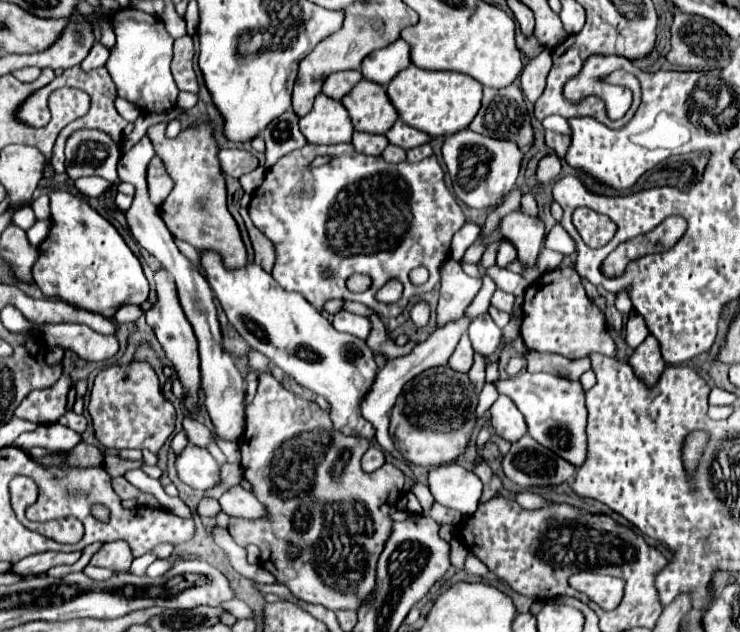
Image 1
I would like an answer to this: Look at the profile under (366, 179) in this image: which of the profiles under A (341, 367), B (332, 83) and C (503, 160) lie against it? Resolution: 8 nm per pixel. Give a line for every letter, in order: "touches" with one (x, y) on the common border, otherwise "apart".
A: touches (295, 291)
B: apart
C: touches (455, 197)

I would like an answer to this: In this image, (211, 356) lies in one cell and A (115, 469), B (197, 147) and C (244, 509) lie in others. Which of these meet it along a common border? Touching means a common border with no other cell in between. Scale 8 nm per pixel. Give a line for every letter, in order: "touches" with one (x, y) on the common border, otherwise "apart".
A: apart
B: touches (164, 223)
C: apart

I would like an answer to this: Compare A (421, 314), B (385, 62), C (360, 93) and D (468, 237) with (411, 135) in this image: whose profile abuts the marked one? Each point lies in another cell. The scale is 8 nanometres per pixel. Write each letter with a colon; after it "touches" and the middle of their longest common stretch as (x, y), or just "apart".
A: apart
B: apart
C: touches (392, 125)
D: apart

